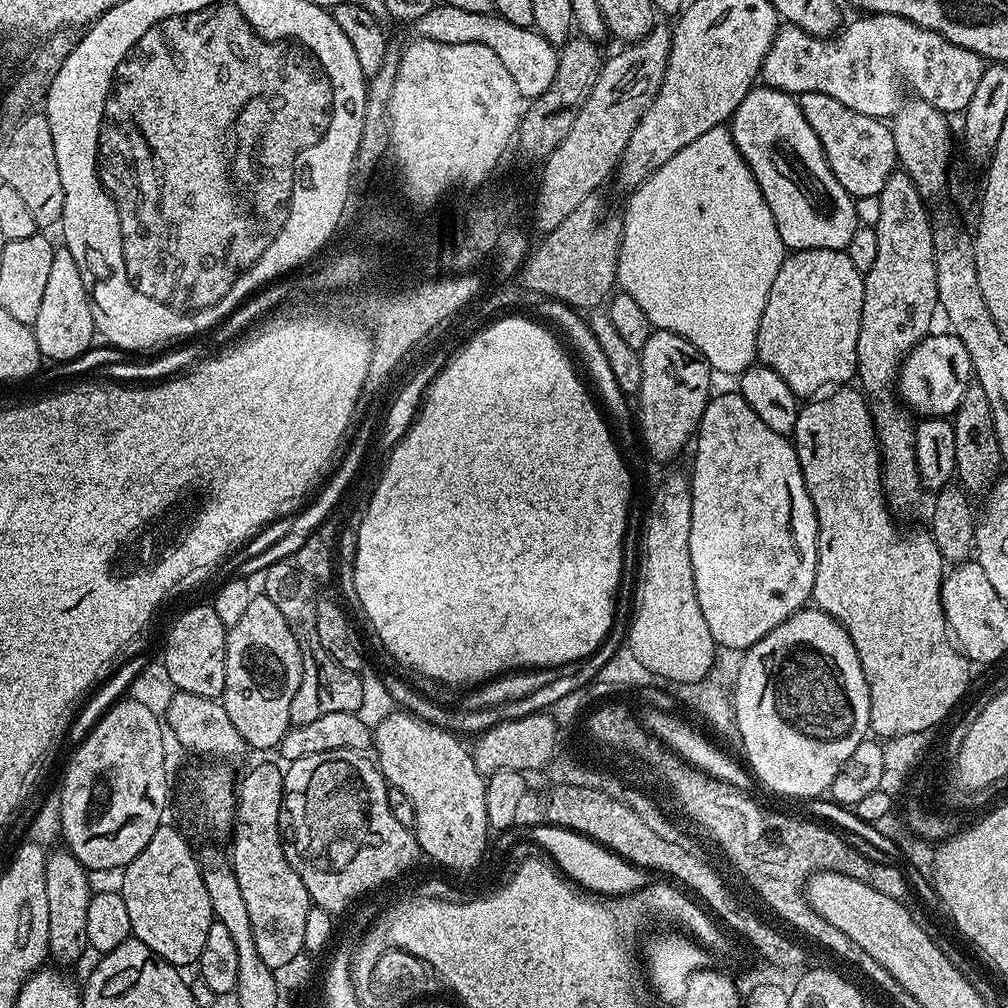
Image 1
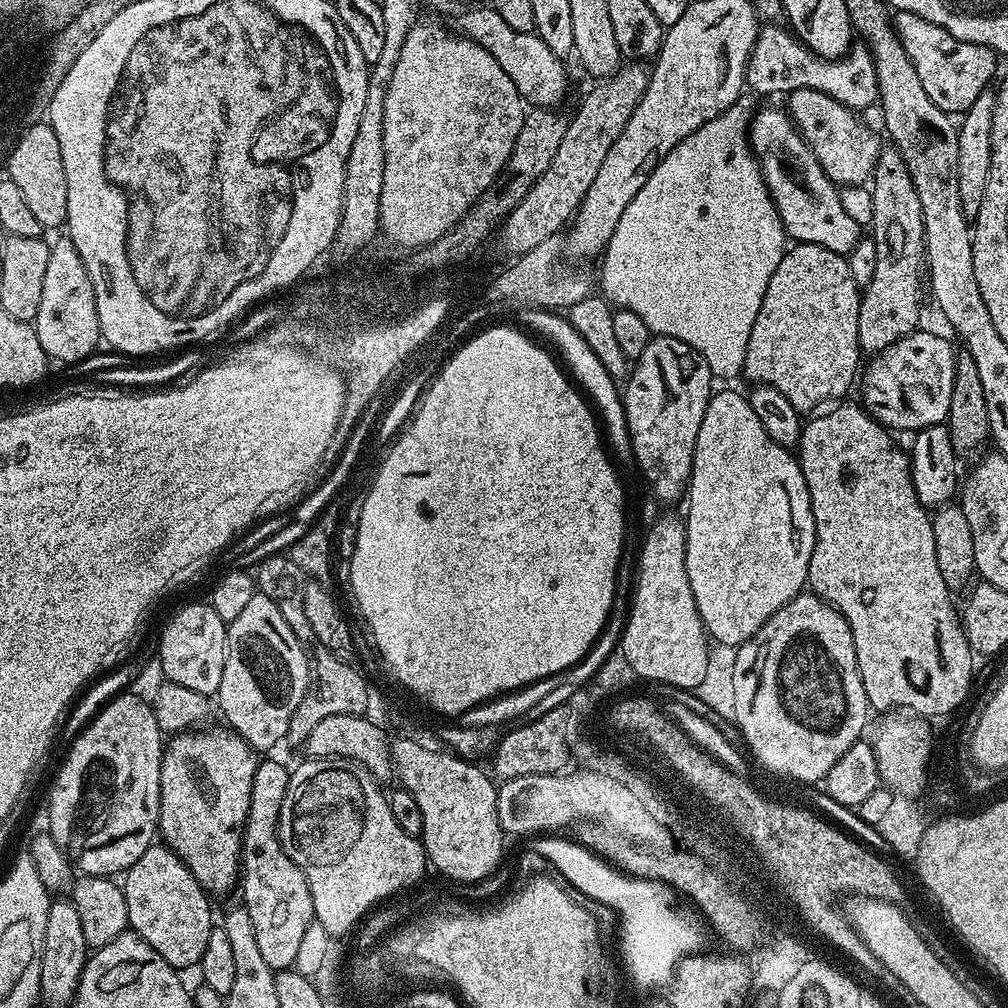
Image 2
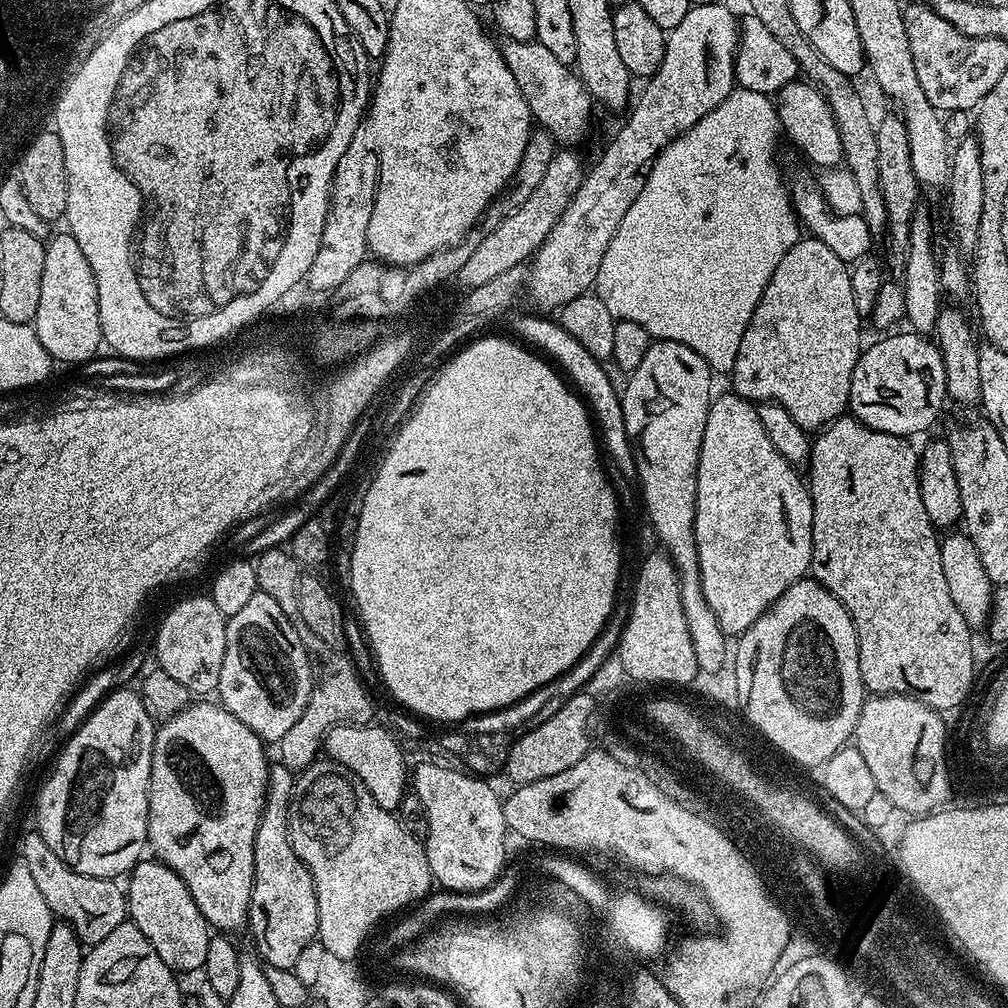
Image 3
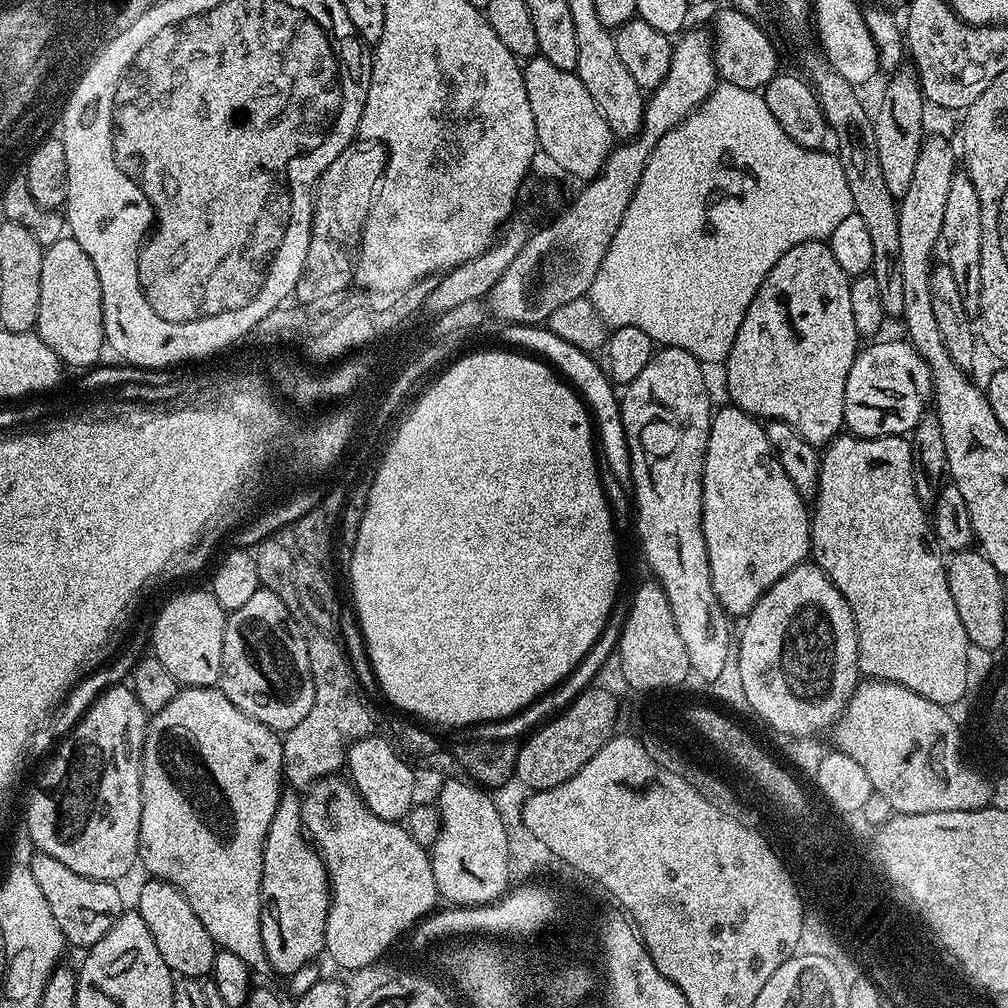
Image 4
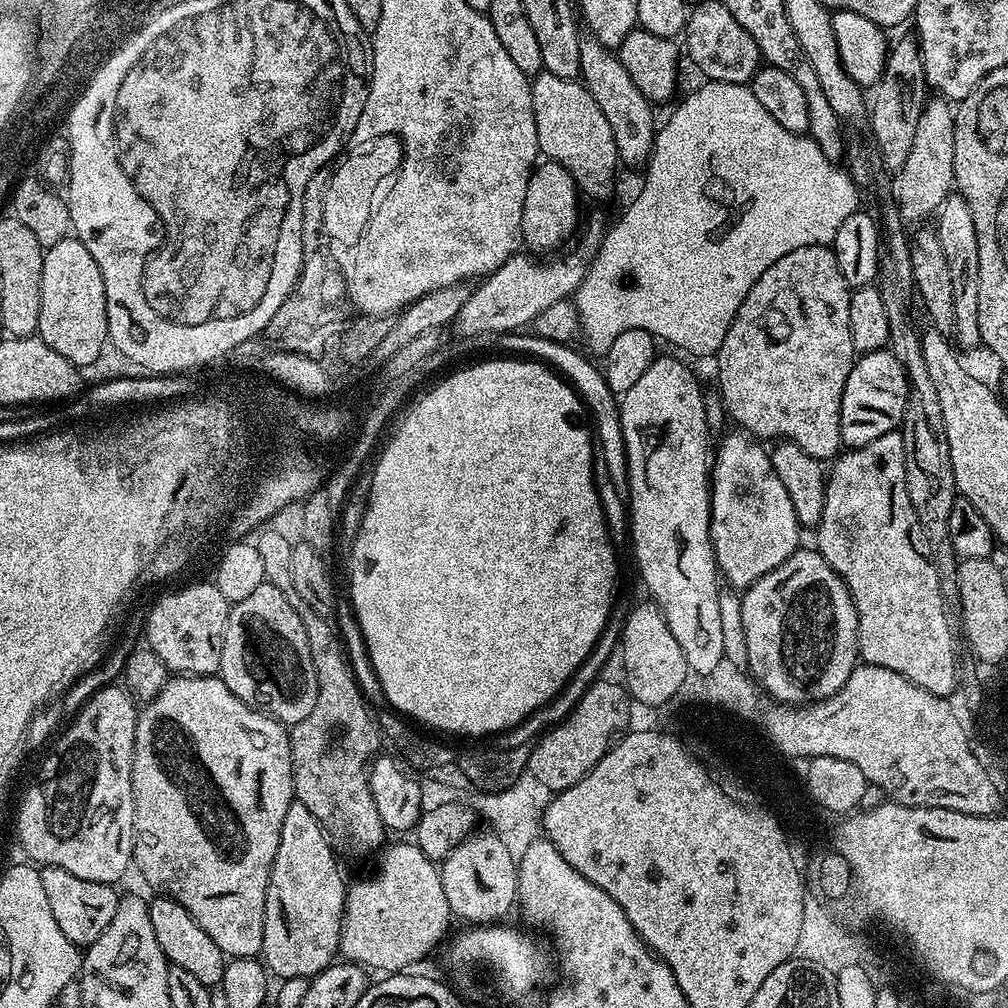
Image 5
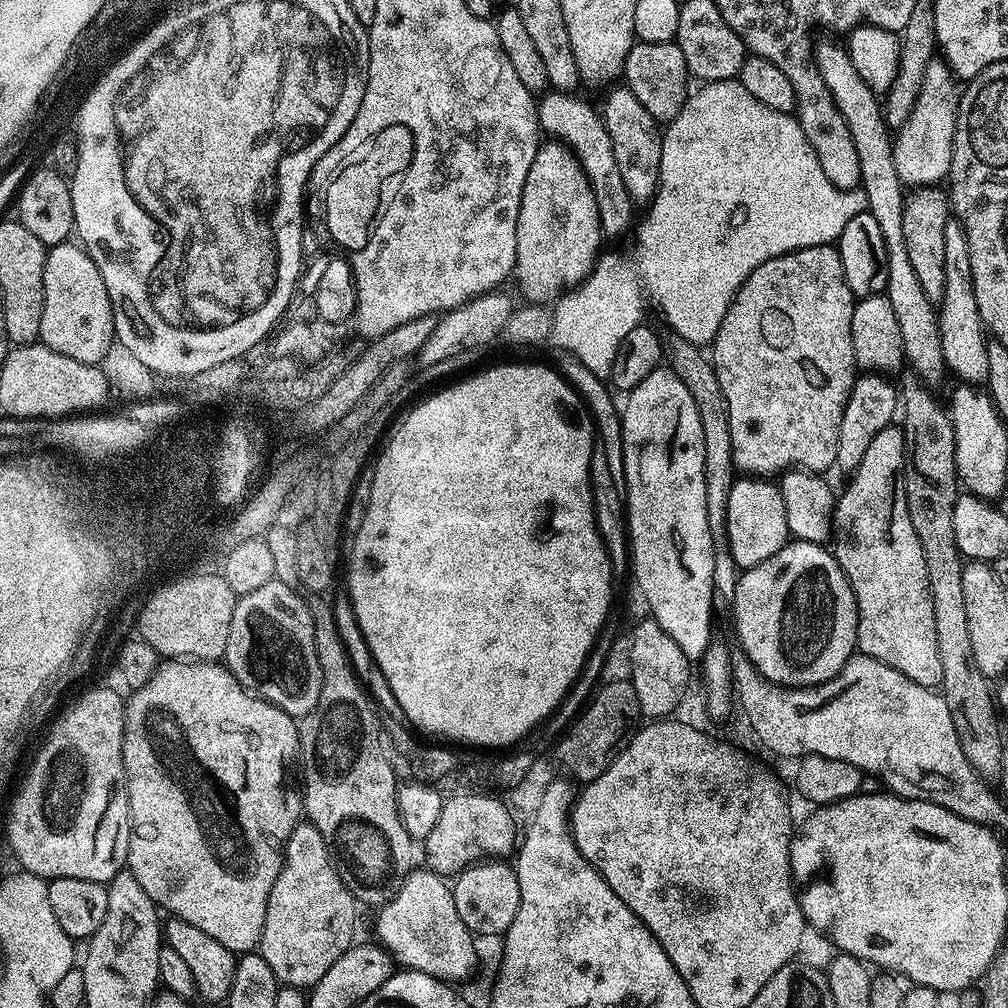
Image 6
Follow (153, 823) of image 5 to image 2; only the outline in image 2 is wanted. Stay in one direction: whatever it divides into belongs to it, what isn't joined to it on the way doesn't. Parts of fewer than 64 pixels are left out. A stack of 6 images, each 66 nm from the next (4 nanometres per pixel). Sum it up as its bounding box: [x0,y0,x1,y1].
[158,726,258,897]

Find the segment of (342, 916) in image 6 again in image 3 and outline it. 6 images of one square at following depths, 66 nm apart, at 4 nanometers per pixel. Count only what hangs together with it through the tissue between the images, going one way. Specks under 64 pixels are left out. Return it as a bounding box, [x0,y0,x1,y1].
[248,762,318,969]

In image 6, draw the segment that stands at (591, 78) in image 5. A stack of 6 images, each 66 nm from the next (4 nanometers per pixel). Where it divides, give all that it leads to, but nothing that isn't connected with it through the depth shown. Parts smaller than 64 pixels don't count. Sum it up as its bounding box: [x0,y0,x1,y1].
[602,86,662,201]

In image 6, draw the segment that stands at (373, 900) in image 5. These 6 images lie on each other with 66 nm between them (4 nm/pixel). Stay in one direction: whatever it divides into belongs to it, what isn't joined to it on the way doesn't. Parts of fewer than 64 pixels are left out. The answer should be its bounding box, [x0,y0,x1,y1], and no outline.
[376,866,477,982]

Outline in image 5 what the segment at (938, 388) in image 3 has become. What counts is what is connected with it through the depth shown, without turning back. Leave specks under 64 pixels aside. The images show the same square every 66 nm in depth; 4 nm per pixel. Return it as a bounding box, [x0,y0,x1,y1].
[840,350,908,449]

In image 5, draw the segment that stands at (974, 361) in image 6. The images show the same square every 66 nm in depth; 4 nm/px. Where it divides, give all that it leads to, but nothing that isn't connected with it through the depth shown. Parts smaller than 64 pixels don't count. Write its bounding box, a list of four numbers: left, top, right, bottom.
[935,194,980,349]

